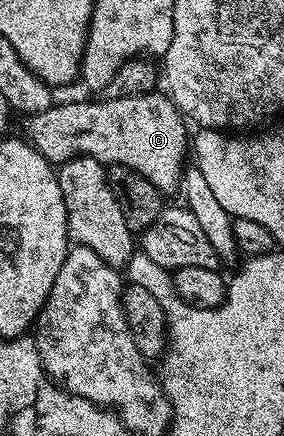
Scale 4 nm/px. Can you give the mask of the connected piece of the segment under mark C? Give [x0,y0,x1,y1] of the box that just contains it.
[25,90,188,193]

